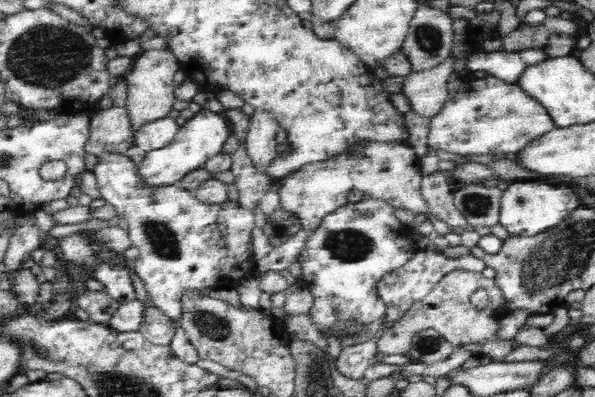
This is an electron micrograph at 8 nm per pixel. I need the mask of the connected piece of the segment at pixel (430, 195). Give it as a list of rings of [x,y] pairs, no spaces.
[[[443,171],[424,176],[420,182],[420,195],[428,212],[453,227],[461,226],[465,231],[474,231],[475,225],[457,209],[453,188]]]

